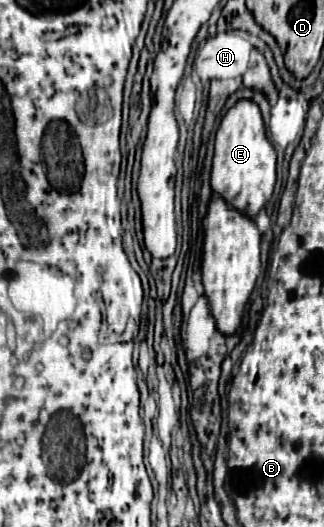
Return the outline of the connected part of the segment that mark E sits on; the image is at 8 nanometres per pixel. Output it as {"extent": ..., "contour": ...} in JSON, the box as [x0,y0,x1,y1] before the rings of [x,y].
{"extent":[210,98,276,216],"contour":[[[240,98],[220,122],[220,128],[216,132],[216,150],[210,184],[216,194],[224,196],[228,204],[244,208],[248,216],[256,216],[274,192],[276,148],[266,134],[260,106],[252,98]]]}

